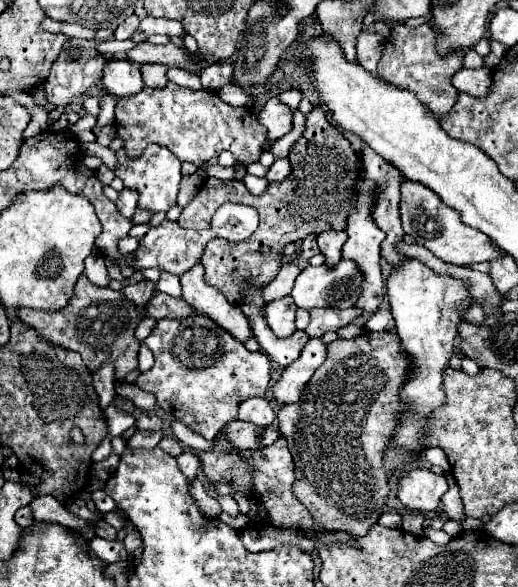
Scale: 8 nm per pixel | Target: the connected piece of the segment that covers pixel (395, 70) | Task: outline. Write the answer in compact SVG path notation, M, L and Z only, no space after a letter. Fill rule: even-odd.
M398 24L392 28L390 36L384 42L382 60L378 64L378 74L402 88L410 88L416 96L434 112L440 120L446 116L448 108L456 102L458 90L452 86L452 76L462 68L464 52L452 52L452 56L438 56L436 52L436 30L430 26L410 28L406 24Z

